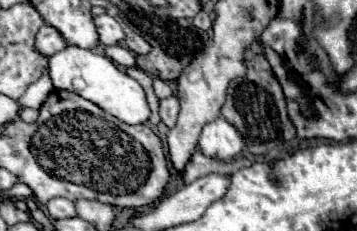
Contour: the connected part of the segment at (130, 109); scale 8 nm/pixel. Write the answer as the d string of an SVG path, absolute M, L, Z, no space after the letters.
M66 46L50 58L50 78L56 90L76 92L124 124L144 124L150 118L150 108L142 86L122 72L108 56L84 50L80 46Z

